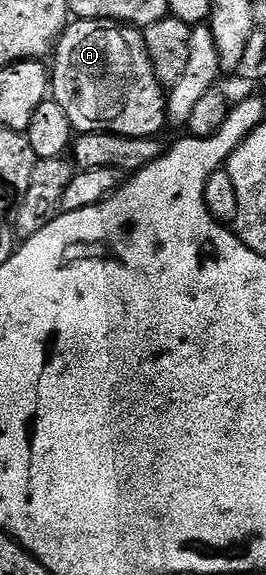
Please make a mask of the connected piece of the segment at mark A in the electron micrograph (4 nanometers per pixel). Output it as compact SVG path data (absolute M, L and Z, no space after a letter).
M76 19L64 28L51 59L50 95L70 117L73 132L105 131L150 139L159 136L159 131L166 127L166 91L158 77L154 77L144 36L137 28Z

